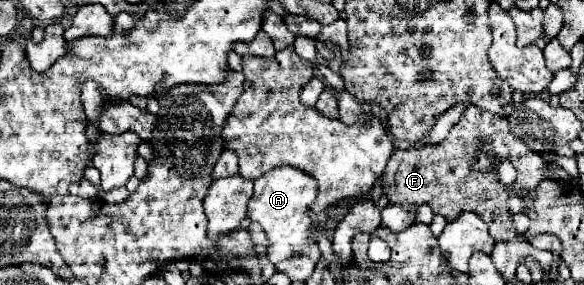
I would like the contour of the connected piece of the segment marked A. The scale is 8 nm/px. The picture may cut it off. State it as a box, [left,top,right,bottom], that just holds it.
[248,167,321,263]

